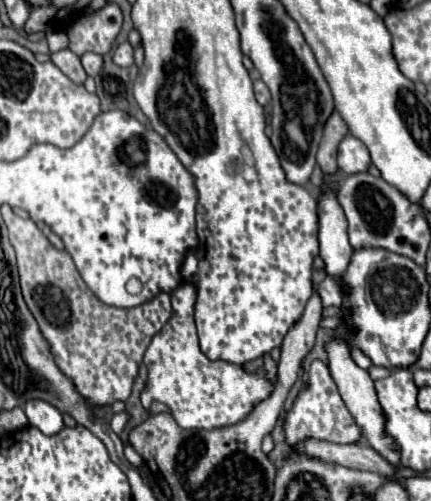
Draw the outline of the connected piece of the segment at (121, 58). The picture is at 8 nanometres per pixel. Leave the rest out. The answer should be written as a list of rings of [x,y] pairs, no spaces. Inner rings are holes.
[[[122,42],[118,44],[118,48],[114,50],[114,56],[112,56],[114,64],[118,66],[130,66],[134,60],[132,60],[132,46],[128,42]]]

